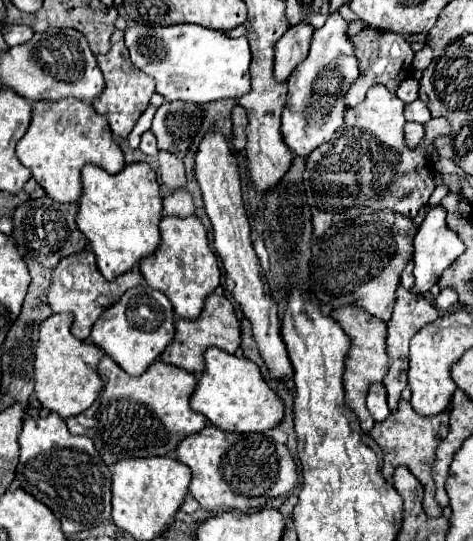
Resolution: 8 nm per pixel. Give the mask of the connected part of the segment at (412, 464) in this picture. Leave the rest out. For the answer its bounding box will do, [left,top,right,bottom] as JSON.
[371,401,449,517]

